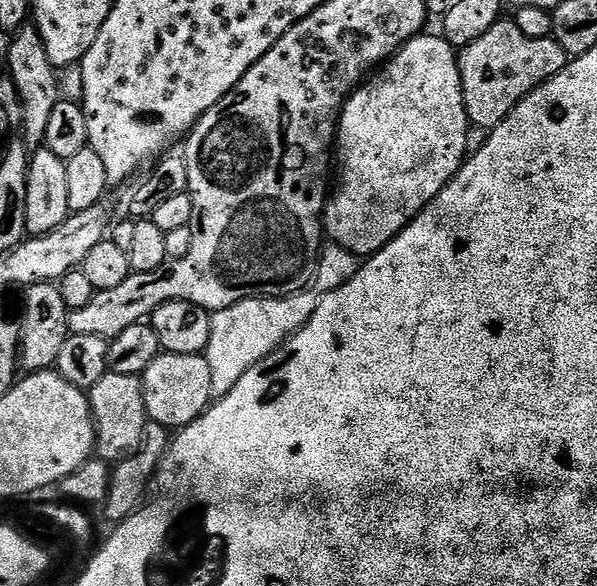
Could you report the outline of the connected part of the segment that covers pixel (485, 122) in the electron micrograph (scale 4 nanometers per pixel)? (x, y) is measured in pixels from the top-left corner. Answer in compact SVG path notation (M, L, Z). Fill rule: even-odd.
M502 18L490 26L478 42L462 49L458 59L469 121L483 130L498 127L535 88L557 76L570 62L568 53L554 38L530 38L512 18Z

